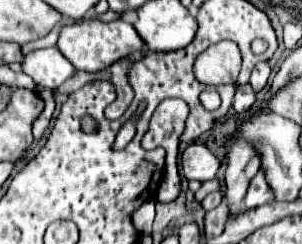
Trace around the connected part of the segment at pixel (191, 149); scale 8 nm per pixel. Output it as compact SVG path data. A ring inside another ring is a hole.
M191 143L181 155L181 167L187 179L197 179L203 183L215 177L219 159L203 143Z

